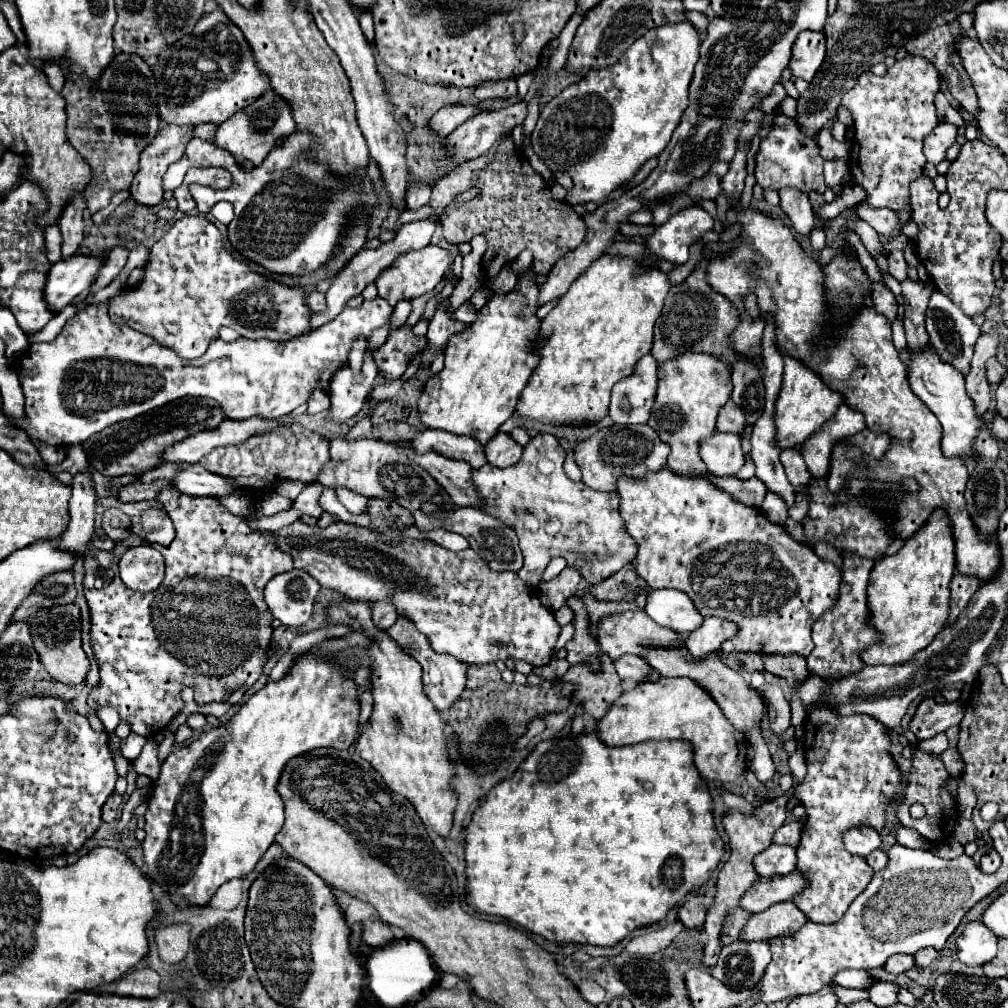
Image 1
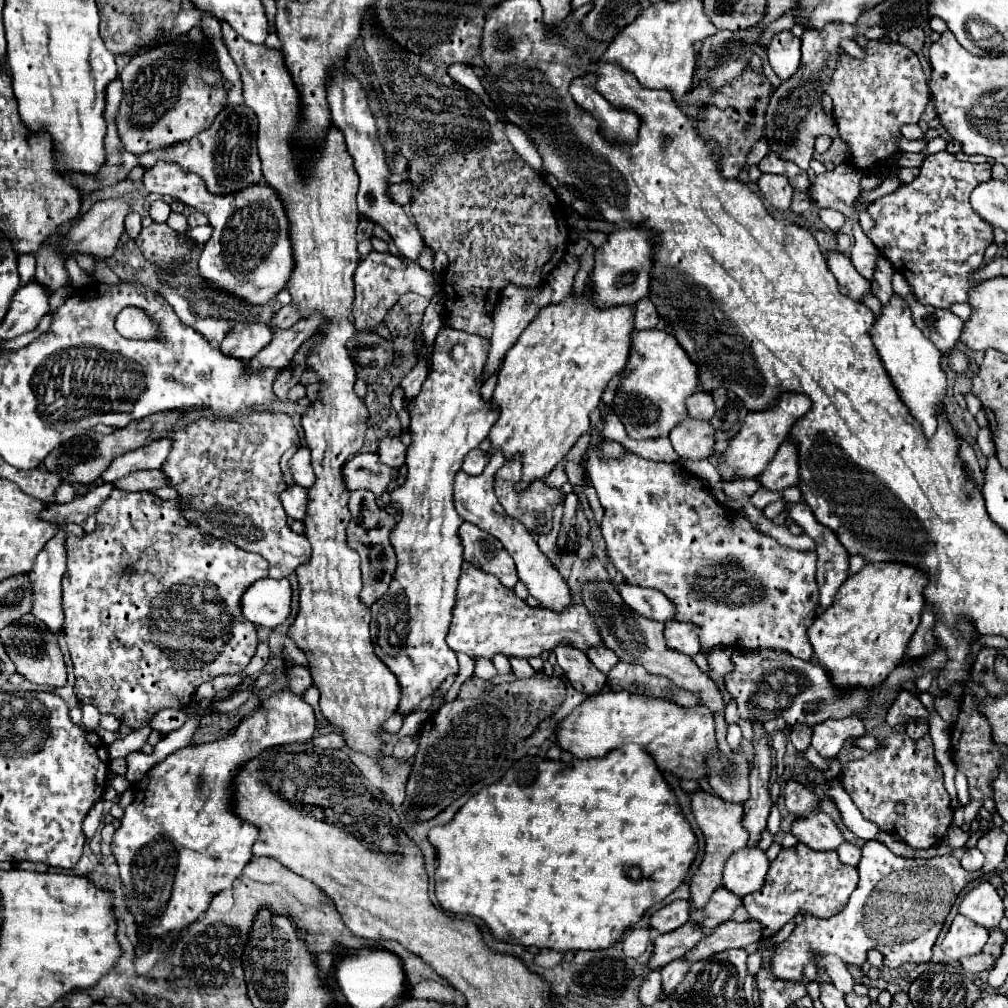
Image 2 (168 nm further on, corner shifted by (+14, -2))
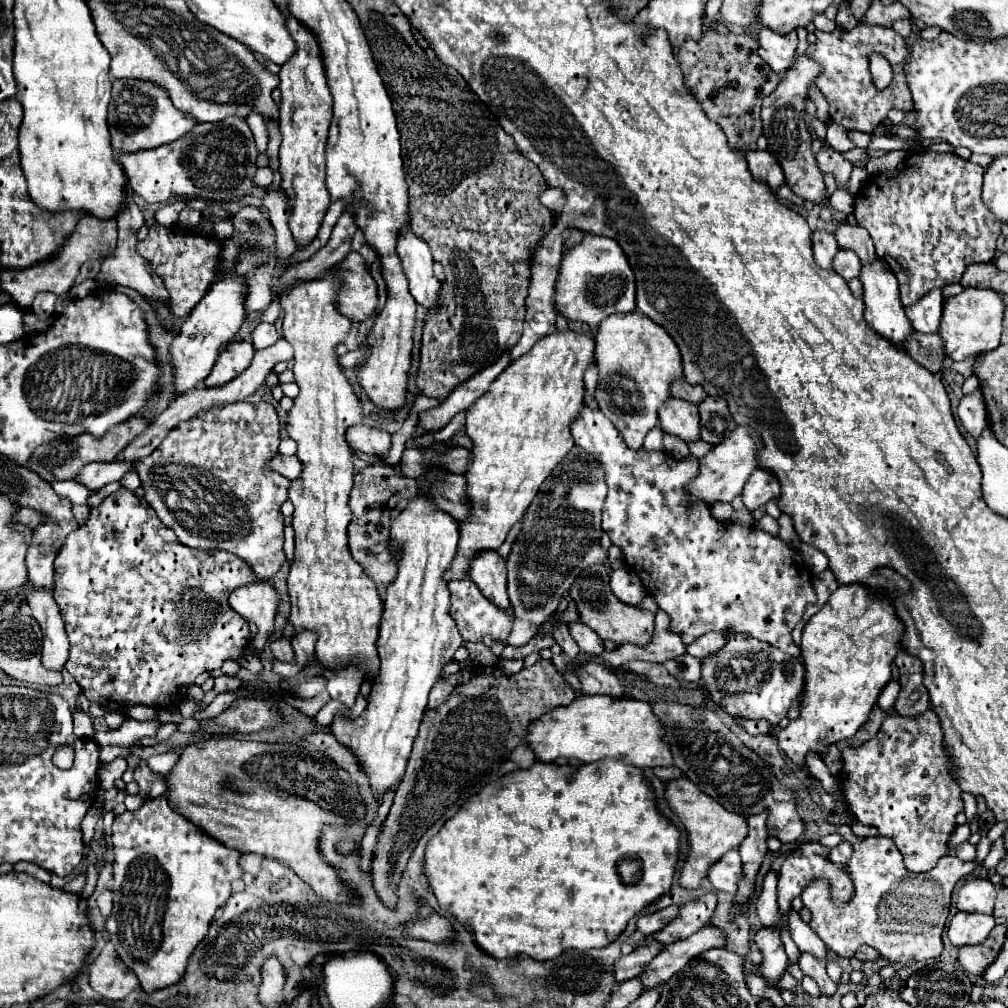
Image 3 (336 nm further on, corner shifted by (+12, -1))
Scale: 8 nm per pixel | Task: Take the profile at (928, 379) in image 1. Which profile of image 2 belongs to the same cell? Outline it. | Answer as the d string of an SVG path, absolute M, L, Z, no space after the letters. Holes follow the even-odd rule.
M898 295L894 301L882 307L882 317L874 321L870 335L900 399L910 409L912 417L922 423L922 431L930 439L938 429L938 417L944 409L944 397L948 389L948 379L940 365L942 353L920 333L910 317L908 303Z

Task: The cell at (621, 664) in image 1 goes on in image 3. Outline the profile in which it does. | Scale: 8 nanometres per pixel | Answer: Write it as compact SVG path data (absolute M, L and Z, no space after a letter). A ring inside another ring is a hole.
M568 622L568 626L570 626L572 638L576 640L576 644L580 646L580 652L584 656L596 658L596 656L600 656L604 652L604 642L586 624L582 624L582 622Z

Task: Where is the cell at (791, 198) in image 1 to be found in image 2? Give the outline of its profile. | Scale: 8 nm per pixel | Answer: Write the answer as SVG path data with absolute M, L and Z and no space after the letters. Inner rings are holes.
M764 173L758 179L758 187L764 195L764 199L778 211L788 211L790 209L790 201L792 201L792 193L794 189L790 187L788 179L784 175L772 175L772 173Z

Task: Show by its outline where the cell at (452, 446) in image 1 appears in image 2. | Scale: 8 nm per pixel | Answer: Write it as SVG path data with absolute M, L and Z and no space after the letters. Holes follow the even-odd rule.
M386 437L386 439L382 439L378 443L378 455L380 455L380 459L386 465L394 467L394 469L398 469L398 467L404 465L406 451L408 451L408 447L402 443L400 437Z

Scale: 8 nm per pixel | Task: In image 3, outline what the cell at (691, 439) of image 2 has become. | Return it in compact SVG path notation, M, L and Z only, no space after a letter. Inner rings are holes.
M670 398L664 406L660 406L658 418L664 432L684 440L686 444L700 438L700 418L696 404Z

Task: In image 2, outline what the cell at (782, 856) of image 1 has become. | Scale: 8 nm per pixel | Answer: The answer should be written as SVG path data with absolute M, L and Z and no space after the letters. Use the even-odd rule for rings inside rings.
M746 847L726 861L724 867L724 887L734 891L736 895L748 895L762 887L766 871L768 871L768 857L760 847Z

